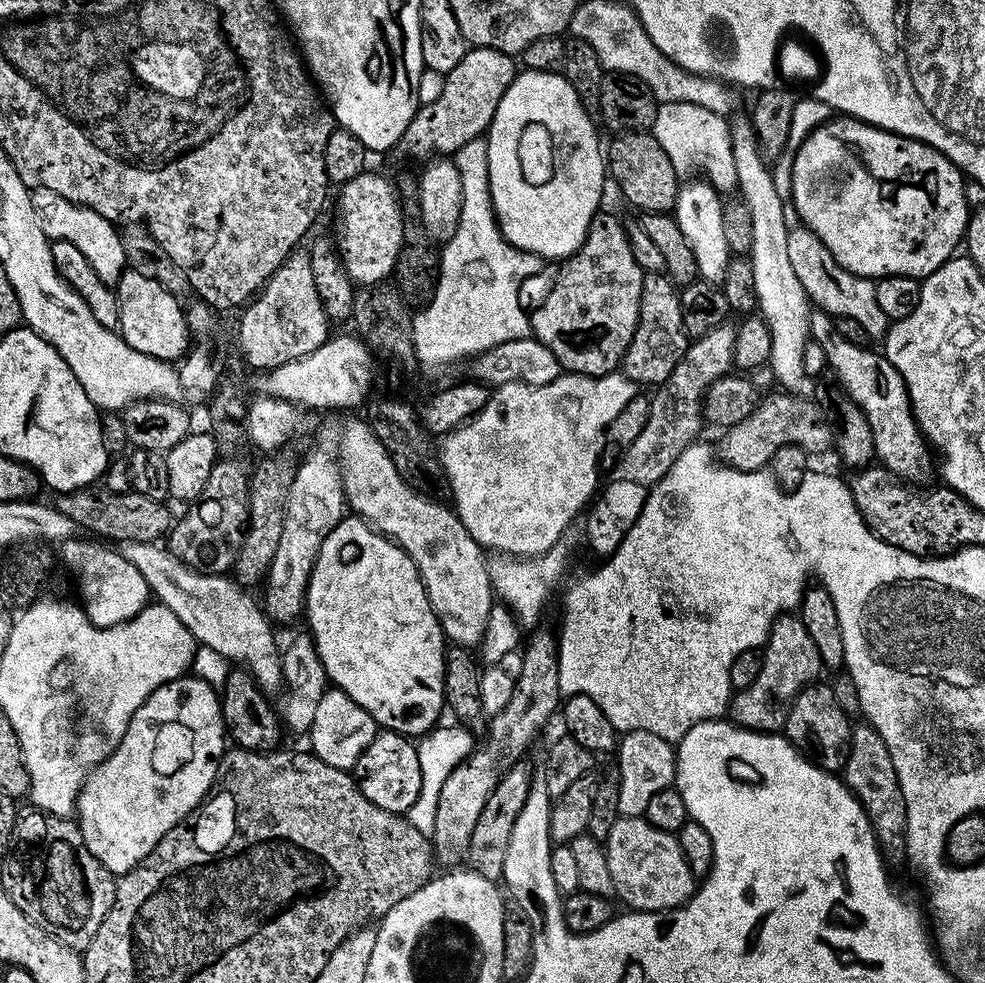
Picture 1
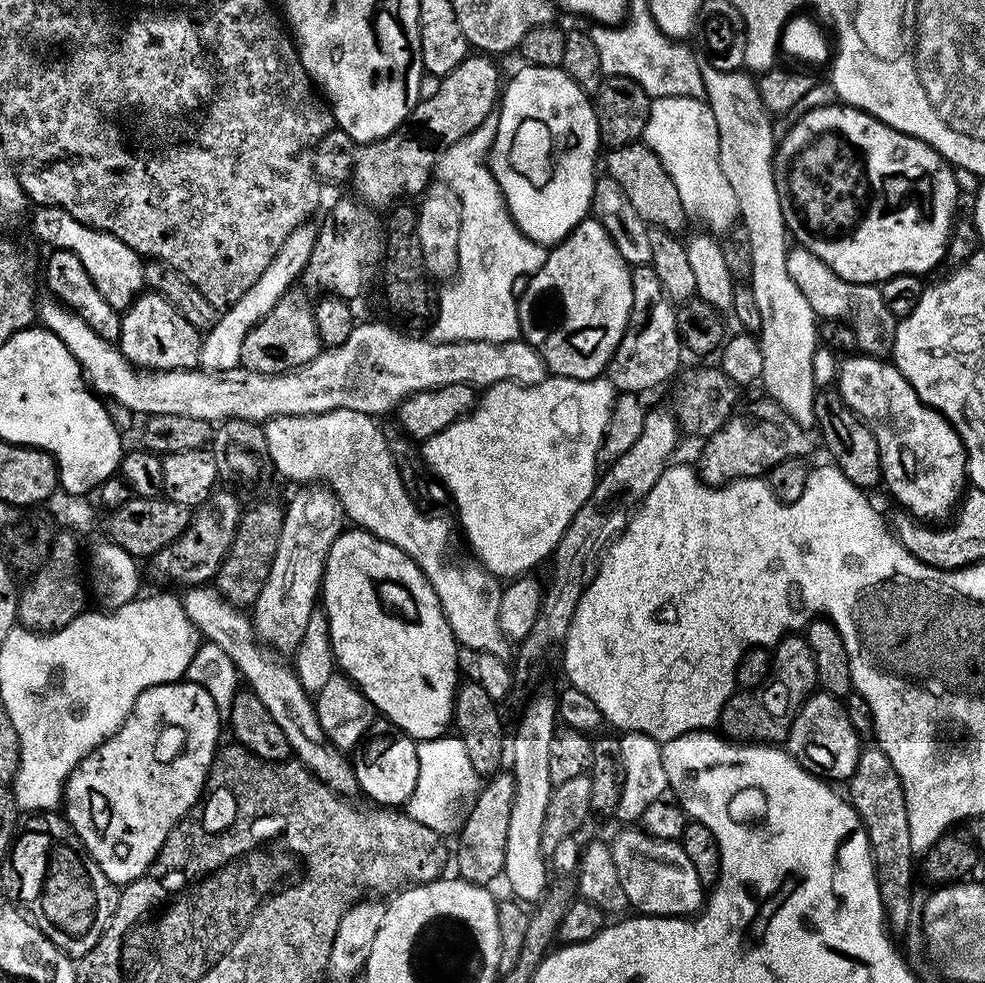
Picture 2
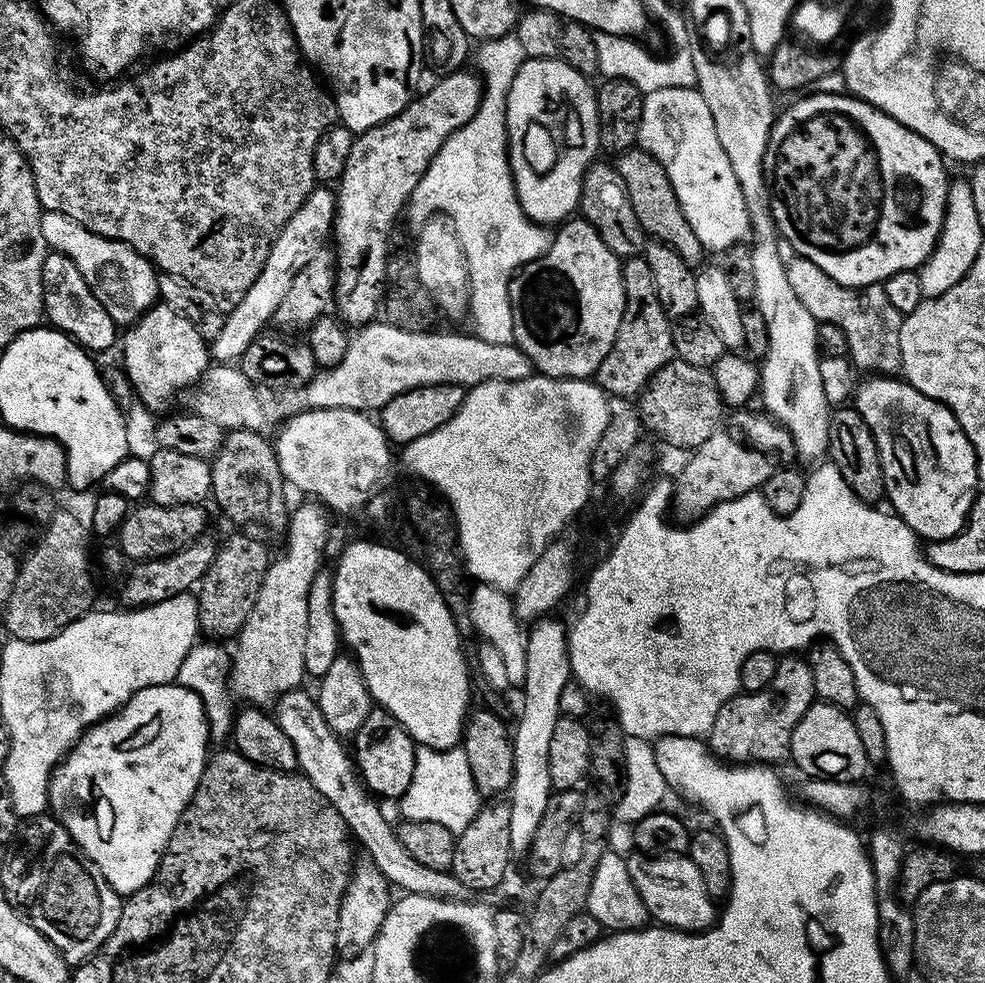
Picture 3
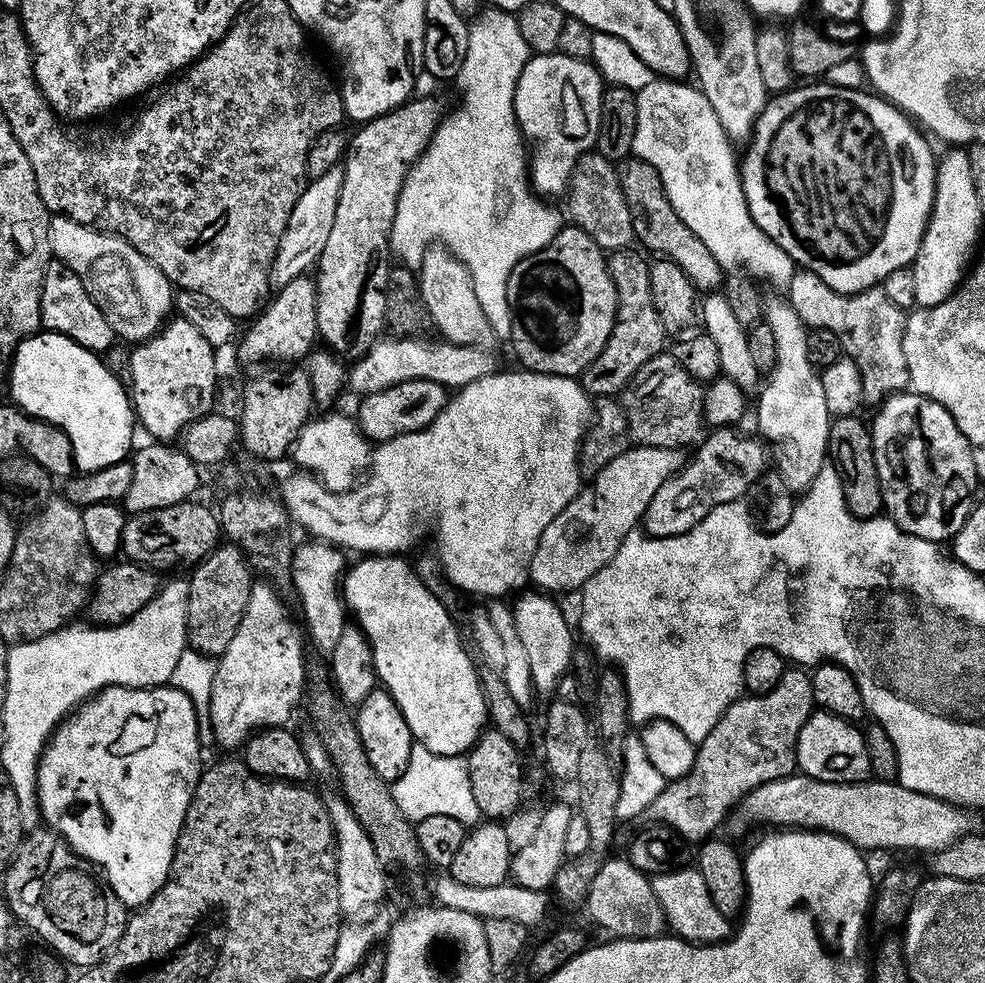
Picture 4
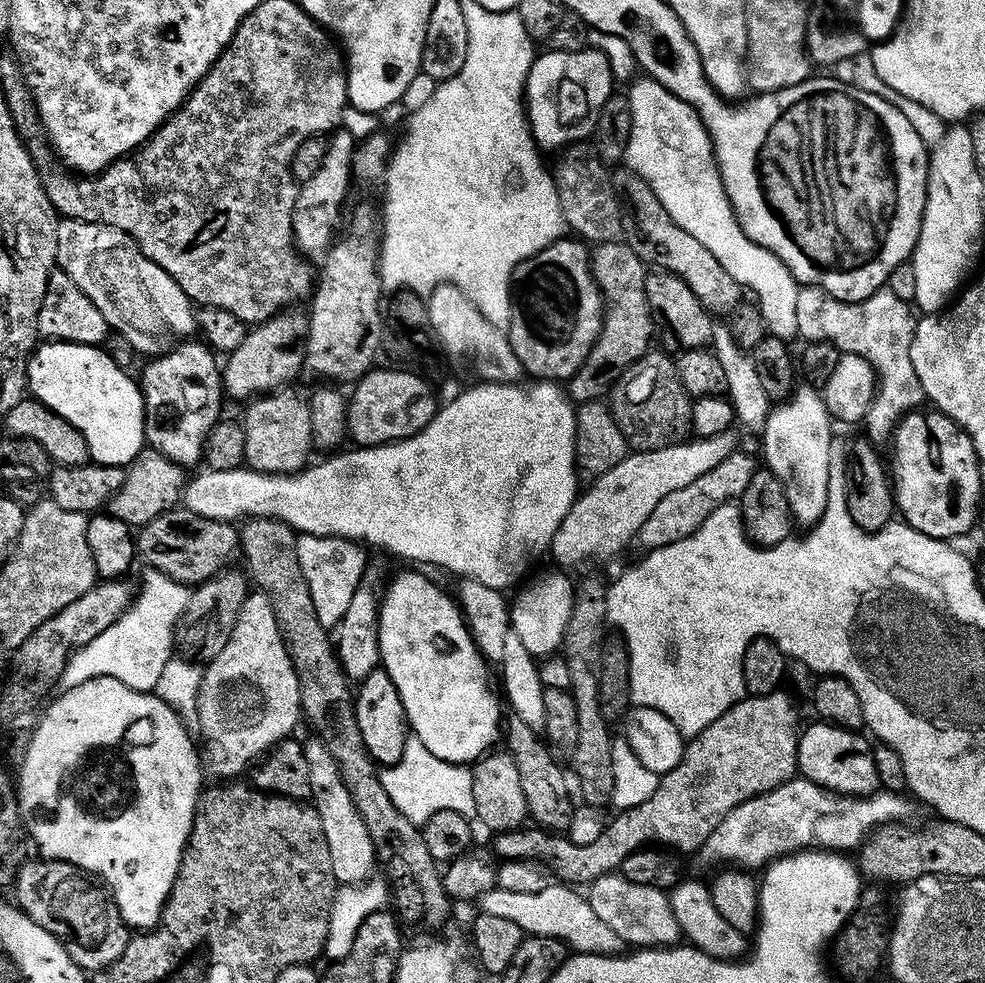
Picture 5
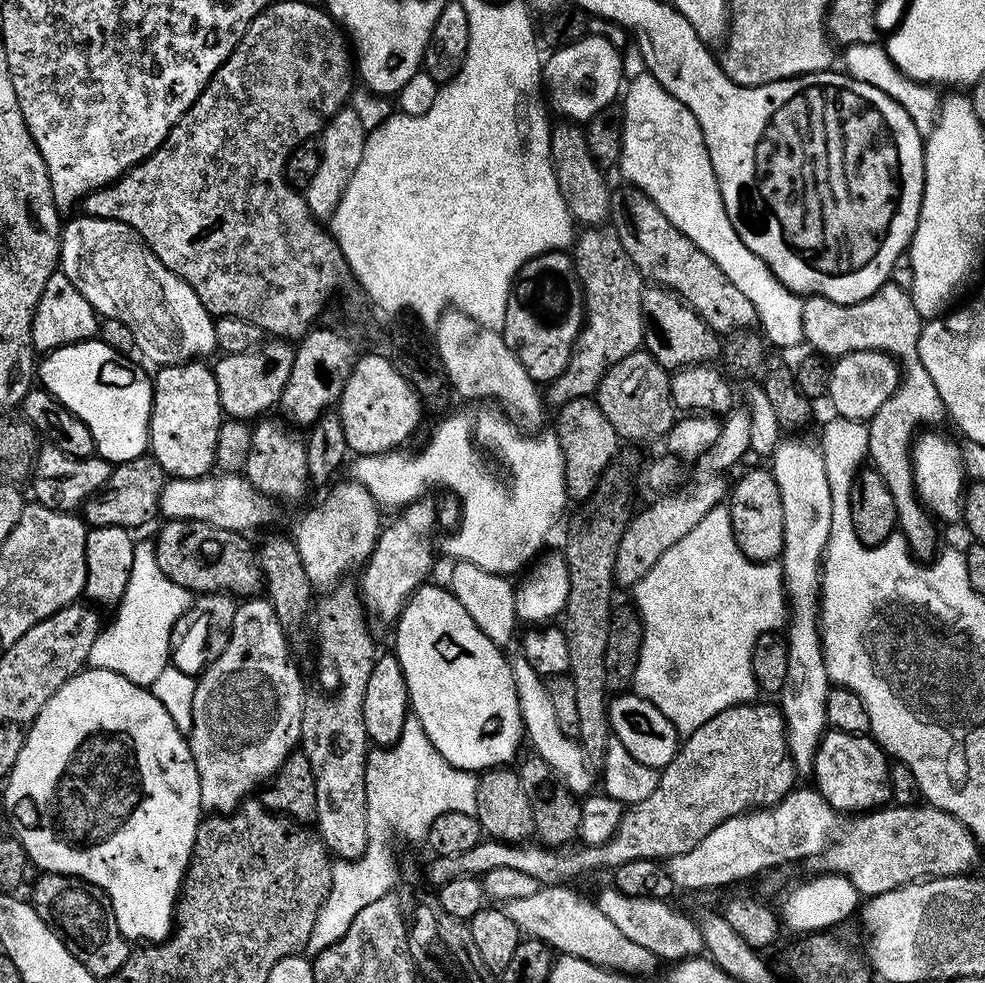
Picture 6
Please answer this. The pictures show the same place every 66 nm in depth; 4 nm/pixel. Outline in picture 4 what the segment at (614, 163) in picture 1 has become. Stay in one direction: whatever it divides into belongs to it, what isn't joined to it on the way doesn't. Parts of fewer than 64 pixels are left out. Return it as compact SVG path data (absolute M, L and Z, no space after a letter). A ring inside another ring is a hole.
M629 158L616 164L616 172L620 176L622 194L630 206L634 234L638 244L641 244L639 247L649 248L657 257L672 260L701 293L708 294L719 289L722 284L720 263L714 254L710 254L710 250L706 250L706 242L702 242L702 238L698 238L698 234L694 234L694 230L690 230L690 226L678 218L678 210L670 206L670 198L666 198L662 178L658 178L654 166L645 160Z

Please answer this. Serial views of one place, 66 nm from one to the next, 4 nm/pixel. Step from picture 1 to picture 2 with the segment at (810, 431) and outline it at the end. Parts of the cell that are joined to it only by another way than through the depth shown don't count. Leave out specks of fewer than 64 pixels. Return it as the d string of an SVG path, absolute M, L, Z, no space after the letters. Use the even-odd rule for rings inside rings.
M776 401L749 403L745 408L744 412L735 413L703 443L698 474L709 487L719 487L739 478L763 477L780 460L805 457L812 446L807 429L801 427Z

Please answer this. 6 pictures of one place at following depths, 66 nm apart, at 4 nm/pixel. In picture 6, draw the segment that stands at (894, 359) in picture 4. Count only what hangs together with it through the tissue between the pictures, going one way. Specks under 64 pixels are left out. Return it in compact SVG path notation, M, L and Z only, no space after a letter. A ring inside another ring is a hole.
M886 283L870 298L857 304L839 304L821 296L809 296L804 300L802 330L807 347L817 353L852 351L880 351L895 357L902 365L900 385L887 398L870 420L868 426L868 455L871 467L886 482L890 494L894 494L896 523L902 533L908 550L916 558L932 558L937 555L937 521L926 511L916 495L916 483L912 477L911 447L918 430L925 426L936 426L945 419L944 403L934 386L926 366L922 366L918 354L918 338L922 318L912 301L912 293L897 284ZM817 348L817 349L816 349ZM924 424L924 425L923 425Z

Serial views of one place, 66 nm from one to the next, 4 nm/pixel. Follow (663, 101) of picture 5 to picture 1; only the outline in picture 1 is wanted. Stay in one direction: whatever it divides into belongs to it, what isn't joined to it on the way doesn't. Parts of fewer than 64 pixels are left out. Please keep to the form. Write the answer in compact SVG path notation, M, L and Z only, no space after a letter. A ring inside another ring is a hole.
M670 102L657 107L650 131L658 138L658 146L666 150L666 155L678 174L684 174L691 168L701 168L704 171L703 179L717 192L728 194L728 191L736 188L732 132L725 117L702 106L690 106L690 102Z

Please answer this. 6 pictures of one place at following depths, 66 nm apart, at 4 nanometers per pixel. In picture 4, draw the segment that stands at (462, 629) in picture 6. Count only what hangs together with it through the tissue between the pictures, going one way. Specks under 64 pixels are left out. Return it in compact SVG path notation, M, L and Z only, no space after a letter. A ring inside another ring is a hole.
M372 554L360 558L347 569L343 578L343 597L347 611L367 636L372 647L376 679L398 702L412 731L413 741L419 747L439 756L464 754L485 731L489 719L484 704L483 690L475 668L466 656L458 638L458 630L442 602L420 580L413 565L400 560L396 554Z

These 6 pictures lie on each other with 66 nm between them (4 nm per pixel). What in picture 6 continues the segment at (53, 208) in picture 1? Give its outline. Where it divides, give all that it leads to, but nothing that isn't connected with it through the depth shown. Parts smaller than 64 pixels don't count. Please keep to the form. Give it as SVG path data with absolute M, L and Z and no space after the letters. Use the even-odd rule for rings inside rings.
M83 214L77 216L77 220L69 224L67 221L60 233L59 271L64 272L74 286L78 286L97 314L104 318L116 317L130 328L137 353L141 352L146 359L153 360L156 366L163 366L196 362L217 351L212 313L202 306L198 294L194 294L186 281L162 266L134 229L117 220L103 220Z

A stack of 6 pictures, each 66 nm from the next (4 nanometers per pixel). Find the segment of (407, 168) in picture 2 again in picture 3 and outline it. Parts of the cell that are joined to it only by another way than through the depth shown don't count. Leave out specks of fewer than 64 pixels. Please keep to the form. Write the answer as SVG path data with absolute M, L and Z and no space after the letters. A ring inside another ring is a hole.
M461 70L458 72L449 72L441 75L438 86L434 86L434 90L428 91L426 94L416 96L409 100L408 104L402 109L397 116L390 118L386 122L382 122L378 126L374 126L370 130L359 133L356 136L354 146L350 146L350 158L346 158L346 170L342 170L336 193L336 218L334 221L334 240L336 236L336 248L334 247L334 267L336 269L336 291L334 293L334 308L345 325L363 326L373 323L377 319L378 313L381 311L384 302L384 287L386 286L386 262L388 261L388 253L390 245L388 239L392 236L392 223L396 220L396 215L404 208L404 203L413 199L418 182L422 178L422 174L426 174L426 170L430 166L430 162L438 154L438 150L442 150L442 146L446 142L446 138L454 130L458 130L470 122L470 118L474 118L474 114L480 105L480 99L484 93L484 85L477 73L472 70Z

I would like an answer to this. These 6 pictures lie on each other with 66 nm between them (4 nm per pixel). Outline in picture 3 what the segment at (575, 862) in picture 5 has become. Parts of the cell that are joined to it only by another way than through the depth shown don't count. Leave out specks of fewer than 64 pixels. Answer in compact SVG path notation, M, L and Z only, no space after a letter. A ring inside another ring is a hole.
M785 655L777 663L770 686L766 686L761 692L737 694L722 706L722 710L718 710L718 718L714 718L714 726L707 734L706 743L713 756L737 765L776 762L772 760L787 761L794 726L798 726L798 722L815 700L811 664L799 655Z

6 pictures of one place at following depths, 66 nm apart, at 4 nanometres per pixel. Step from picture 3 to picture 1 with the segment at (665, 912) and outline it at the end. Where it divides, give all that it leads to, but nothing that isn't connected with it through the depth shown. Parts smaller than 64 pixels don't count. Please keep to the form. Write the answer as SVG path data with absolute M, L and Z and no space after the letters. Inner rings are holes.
M625 816L613 824L606 841L608 873L612 888L628 903L629 909L638 912L662 912L679 908L692 897L698 887L697 877L692 875L691 866L680 849L680 841L673 833L654 828L643 816Z

